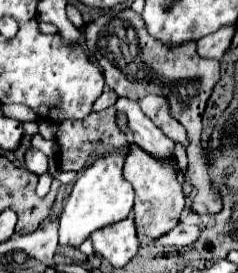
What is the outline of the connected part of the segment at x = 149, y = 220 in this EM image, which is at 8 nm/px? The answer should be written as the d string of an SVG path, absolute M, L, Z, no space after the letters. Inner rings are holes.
M134 146L124 164L124 178L132 184L136 192L134 222L140 240L144 244L150 244L160 236L168 234L168 230L172 230L180 222L180 214L184 210L184 192L182 192L182 184L176 180L176 172L170 166L160 164L156 158L152 158L138 146Z

